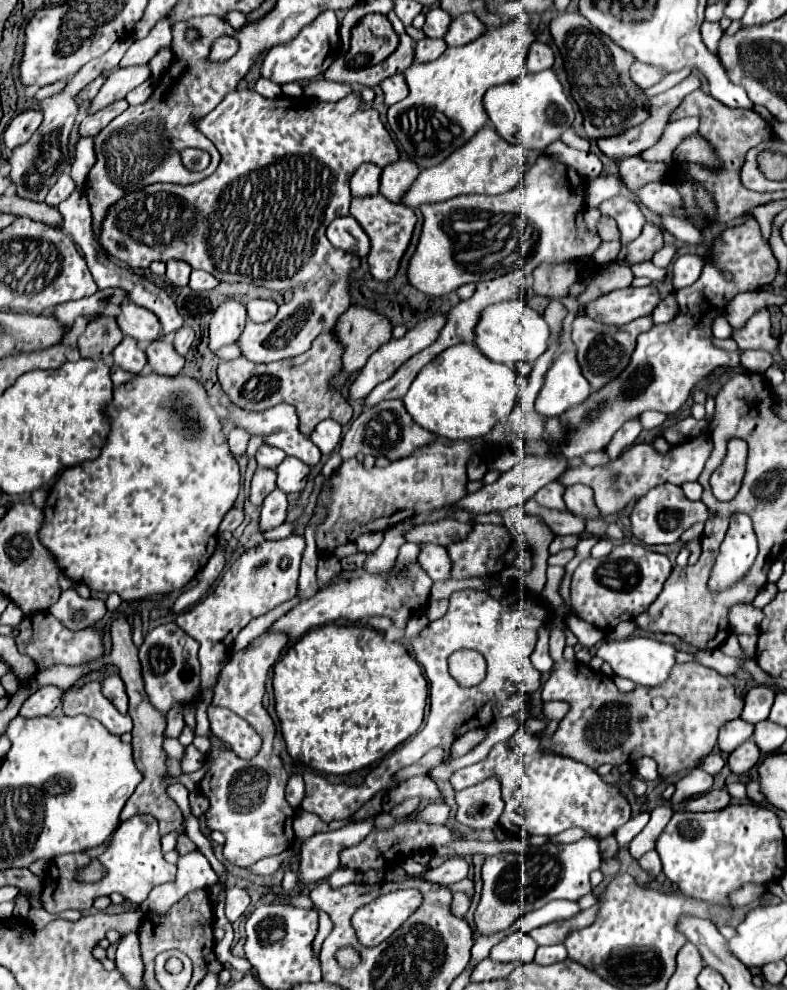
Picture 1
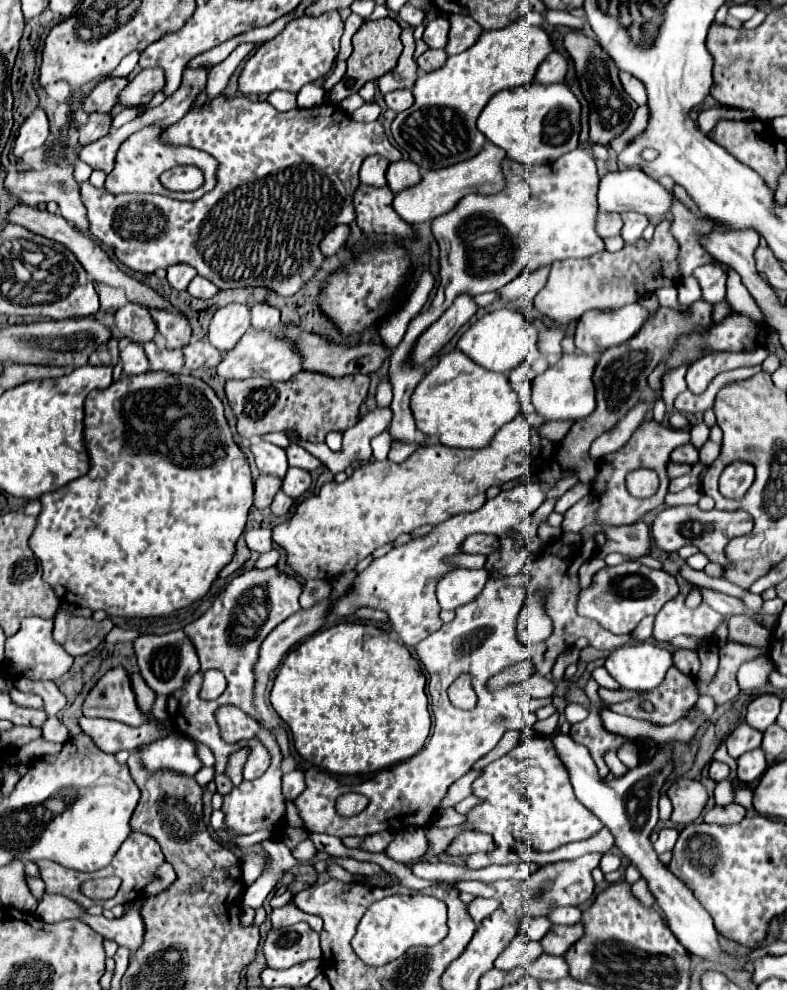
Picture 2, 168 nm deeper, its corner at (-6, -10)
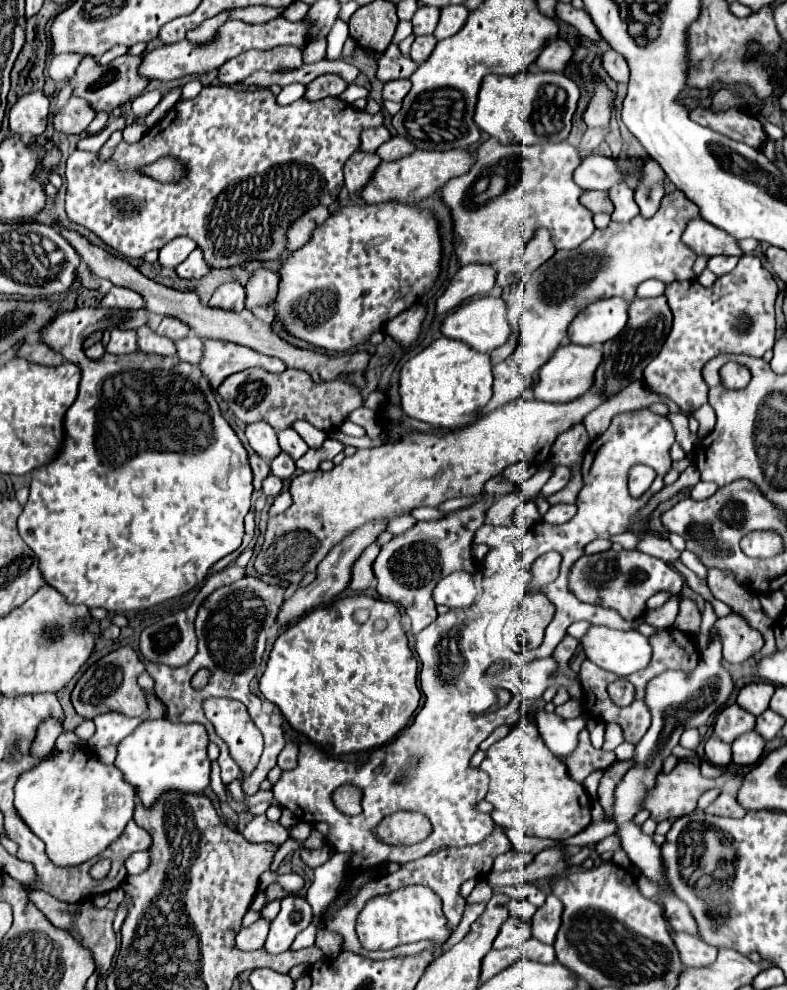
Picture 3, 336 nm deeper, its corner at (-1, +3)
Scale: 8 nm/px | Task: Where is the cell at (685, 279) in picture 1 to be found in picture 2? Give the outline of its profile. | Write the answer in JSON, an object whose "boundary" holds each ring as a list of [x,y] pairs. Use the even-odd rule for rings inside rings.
{"boundary":[[[701,265],[693,271],[693,277],[699,281],[699,287],[703,291],[703,299],[711,305],[727,301],[725,297],[725,281],[727,275],[723,273],[723,269],[715,267],[715,265]]]}

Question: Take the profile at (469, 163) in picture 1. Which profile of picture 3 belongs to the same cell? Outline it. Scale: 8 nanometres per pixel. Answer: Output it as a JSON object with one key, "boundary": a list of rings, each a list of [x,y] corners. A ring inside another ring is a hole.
{"boundary":[[[414,150],[410,156],[404,156],[404,160],[380,162],[374,176],[368,180],[368,184],[360,190],[358,196],[366,204],[380,204],[384,200],[400,200],[400,202],[424,200],[432,196],[436,190],[440,190],[450,178],[468,172],[472,164],[474,156],[468,154],[466,150],[446,150],[446,152]]]}

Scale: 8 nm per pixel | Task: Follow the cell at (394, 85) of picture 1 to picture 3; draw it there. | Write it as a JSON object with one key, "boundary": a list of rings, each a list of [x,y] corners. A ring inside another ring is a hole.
{"boundary":[[[390,80],[384,84],[384,90],[382,90],[382,98],[384,100],[394,100],[394,102],[402,102],[404,96],[410,92],[412,84],[410,80]]]}

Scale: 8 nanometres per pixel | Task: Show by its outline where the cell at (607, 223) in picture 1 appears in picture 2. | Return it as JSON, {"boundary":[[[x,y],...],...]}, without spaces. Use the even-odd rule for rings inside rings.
{"boundary":[[[599,213],[597,217],[597,233],[607,239],[607,237],[613,237],[613,235],[619,235],[621,231],[621,217],[619,213]]]}

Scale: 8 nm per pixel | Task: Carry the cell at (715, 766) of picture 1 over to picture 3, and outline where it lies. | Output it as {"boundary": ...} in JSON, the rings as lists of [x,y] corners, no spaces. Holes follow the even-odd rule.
{"boundary":[[[710,736],[710,738],[708,738],[704,750],[706,750],[706,760],[708,760],[710,764],[714,764],[714,766],[724,768],[724,766],[728,766],[730,760],[732,760],[730,744],[718,740],[716,736]]]}

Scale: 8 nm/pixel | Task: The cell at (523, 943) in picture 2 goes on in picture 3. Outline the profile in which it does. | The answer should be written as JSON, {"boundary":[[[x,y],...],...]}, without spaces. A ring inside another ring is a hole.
{"boundary":[[[508,918],[496,940],[494,940],[494,948],[508,948],[508,946],[522,946],[528,938],[530,938],[530,924],[520,920],[520,918]]]}

